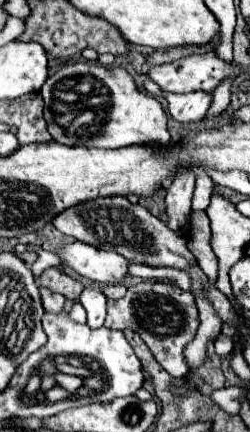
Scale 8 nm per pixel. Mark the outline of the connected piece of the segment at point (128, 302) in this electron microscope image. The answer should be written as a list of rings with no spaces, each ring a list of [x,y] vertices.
[[[140,283],[130,287],[126,295],[118,301],[108,301],[106,327],[108,329],[132,329],[148,345],[154,359],[168,371],[172,377],[186,377],[188,363],[184,359],[184,347],[194,339],[198,329],[198,309],[192,293],[180,291],[170,283]]]

